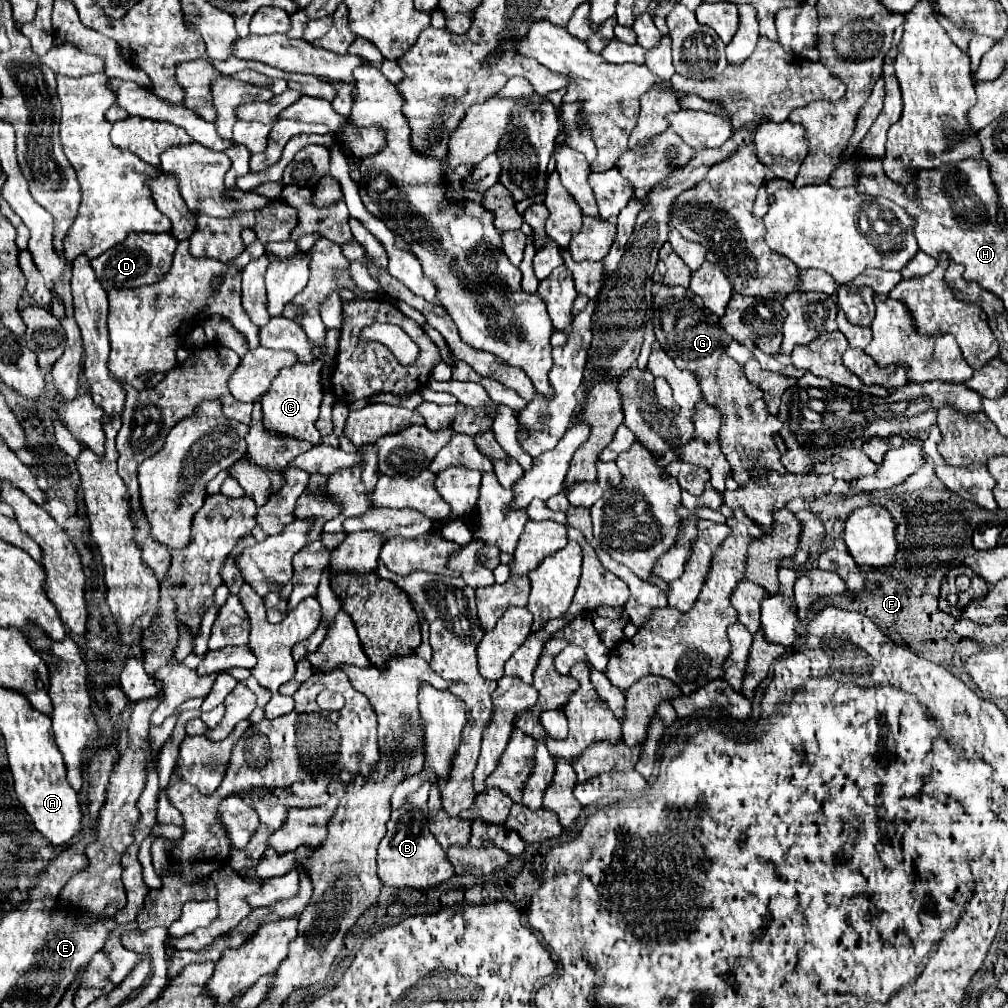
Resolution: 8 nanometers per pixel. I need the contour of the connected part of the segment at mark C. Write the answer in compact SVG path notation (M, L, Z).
M312 361L308 365L296 363L292 367L286 367L280 371L280 375L272 381L270 389L262 397L262 425L266 431L272 431L280 437L294 437L302 441L310 441L312 445L320 445L322 437L318 435L318 429L314 427L318 419L318 407L322 401L322 387L320 387L320 361Z

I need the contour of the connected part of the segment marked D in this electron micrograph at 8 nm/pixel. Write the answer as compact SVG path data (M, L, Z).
M134 233L124 243L112 247L100 257L92 259L92 269L100 281L100 285L110 289L134 289L150 283L158 283L166 275L172 265L172 255L176 251L178 241L170 233Z

